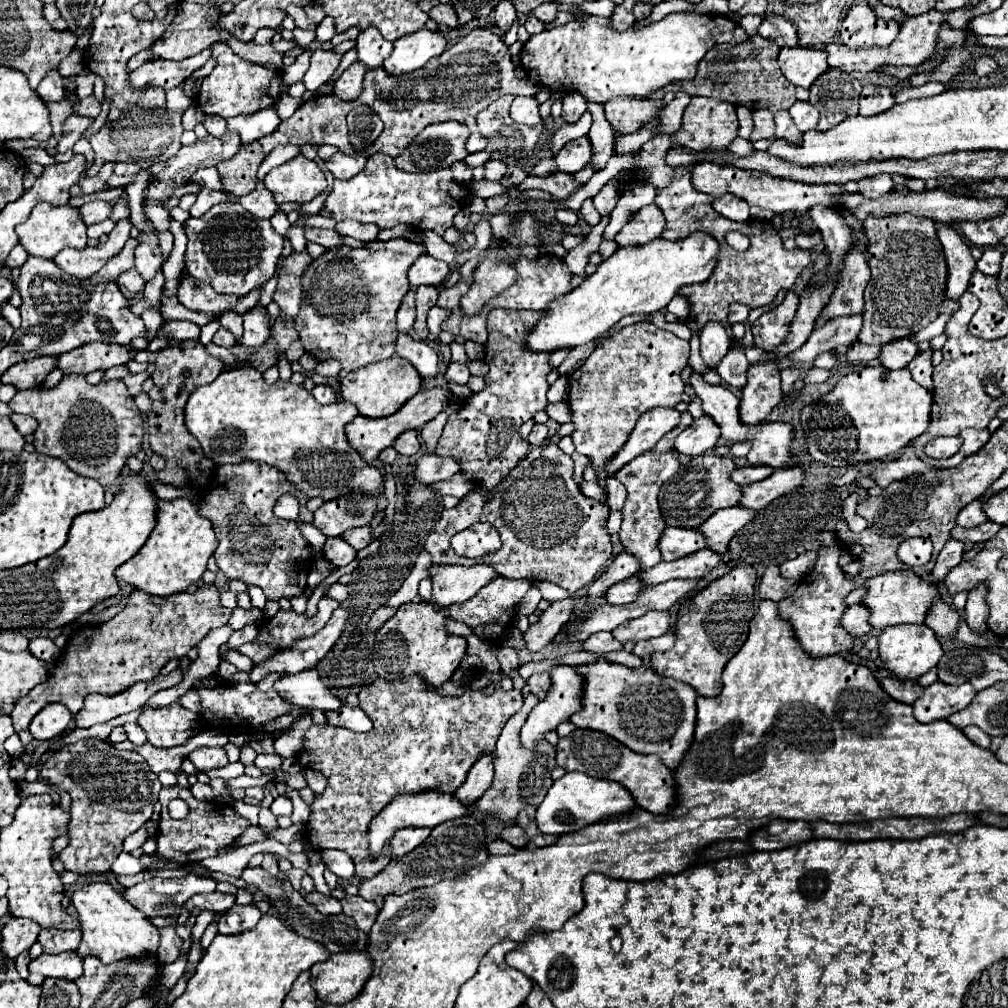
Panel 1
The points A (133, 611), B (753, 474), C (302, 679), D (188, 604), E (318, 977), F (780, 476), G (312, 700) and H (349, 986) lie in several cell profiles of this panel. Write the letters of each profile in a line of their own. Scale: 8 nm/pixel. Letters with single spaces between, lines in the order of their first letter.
A D
B
C G
E H
F

